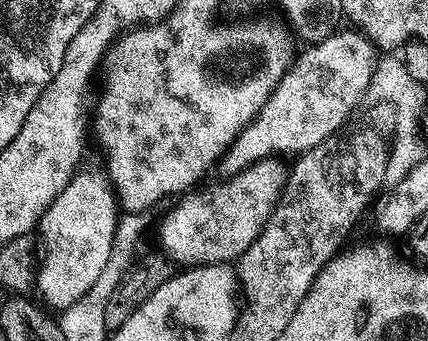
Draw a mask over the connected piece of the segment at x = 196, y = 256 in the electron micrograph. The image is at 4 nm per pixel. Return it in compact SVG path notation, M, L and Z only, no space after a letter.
M275 158L263 159L255 162L249 170L232 175L227 180L227 184L209 191L208 194L193 198L184 197L183 204L175 207L163 224L164 247L162 246L162 249L172 263L183 268L190 268L231 264L238 260L247 251L249 244L253 244L253 240L257 240L257 236L263 231L263 225L269 220L269 216L279 200L279 194L287 182L288 167L286 165L283 167L278 162L280 161Z

